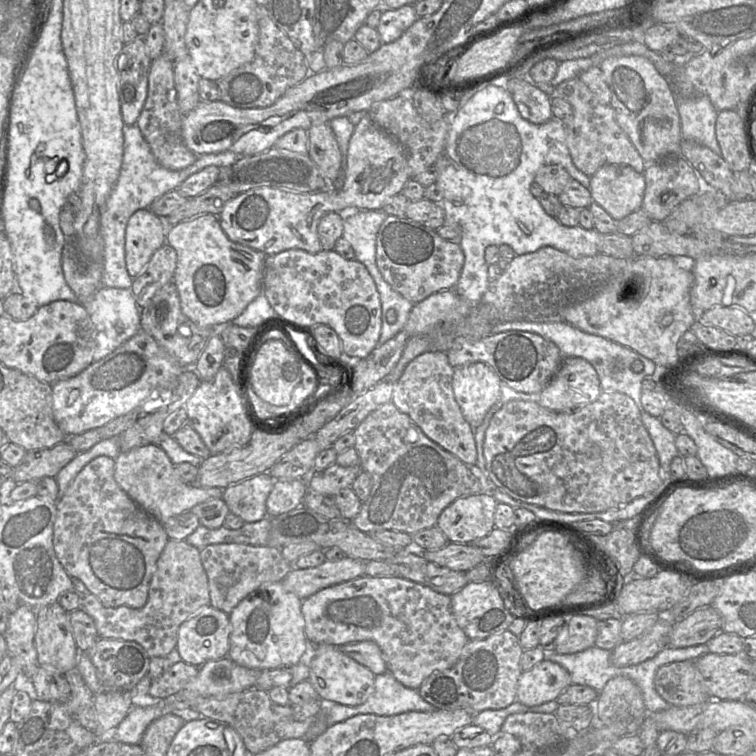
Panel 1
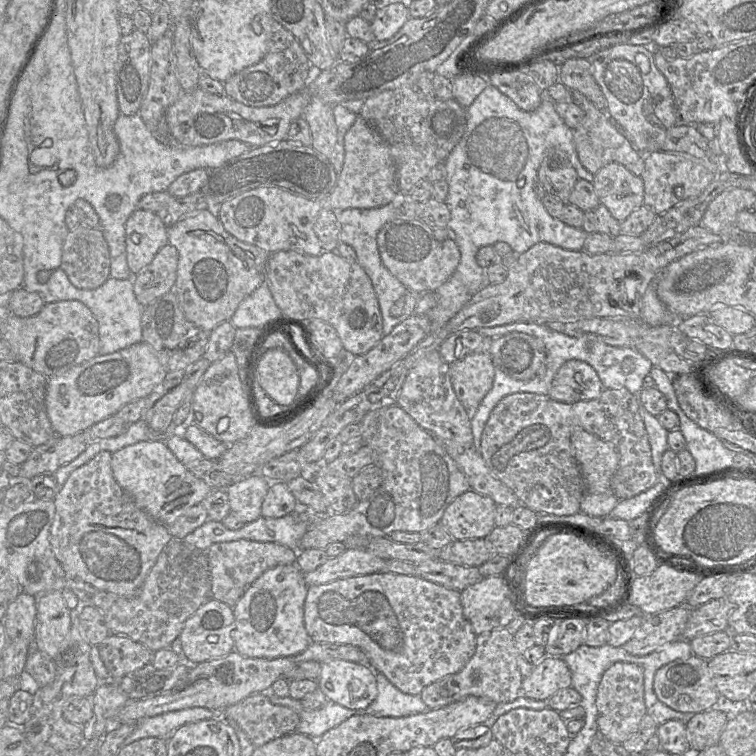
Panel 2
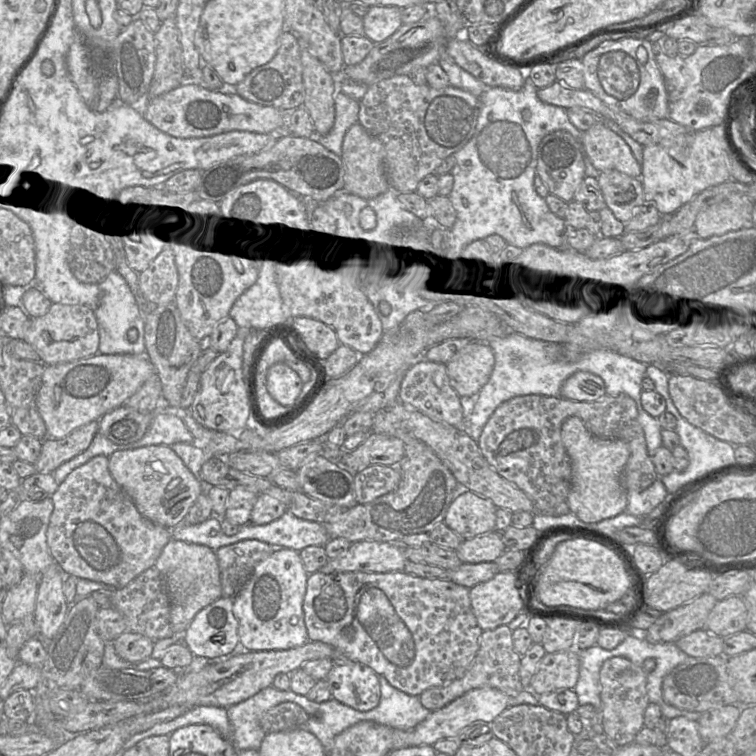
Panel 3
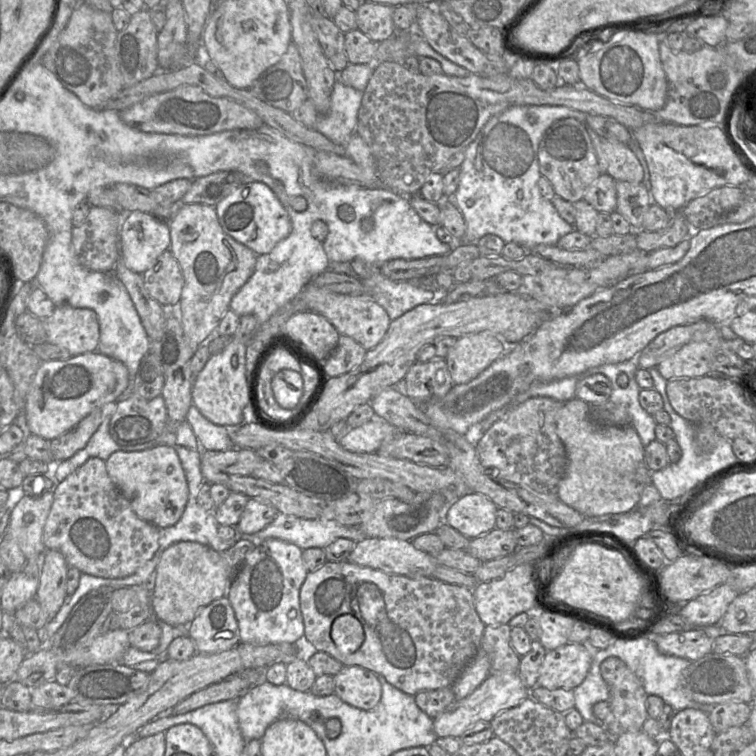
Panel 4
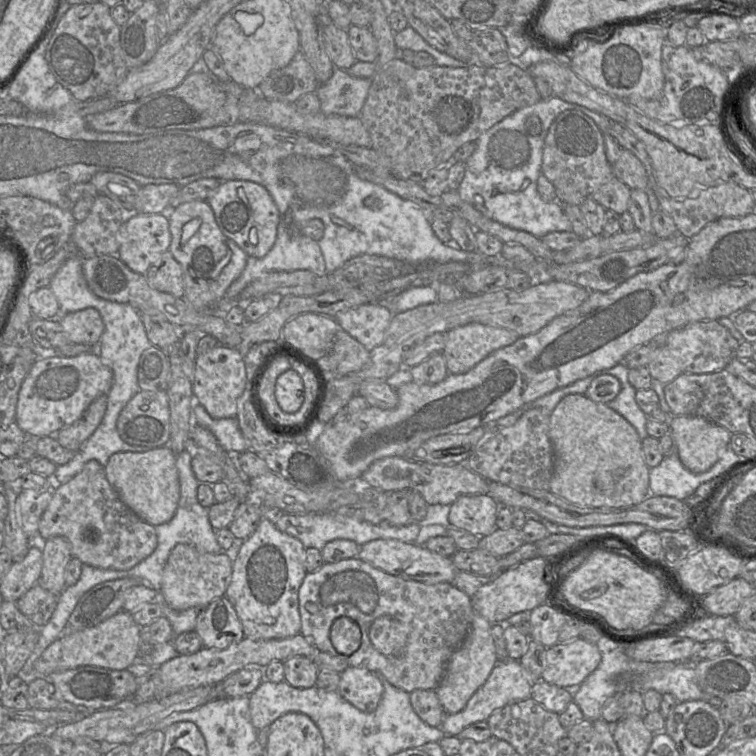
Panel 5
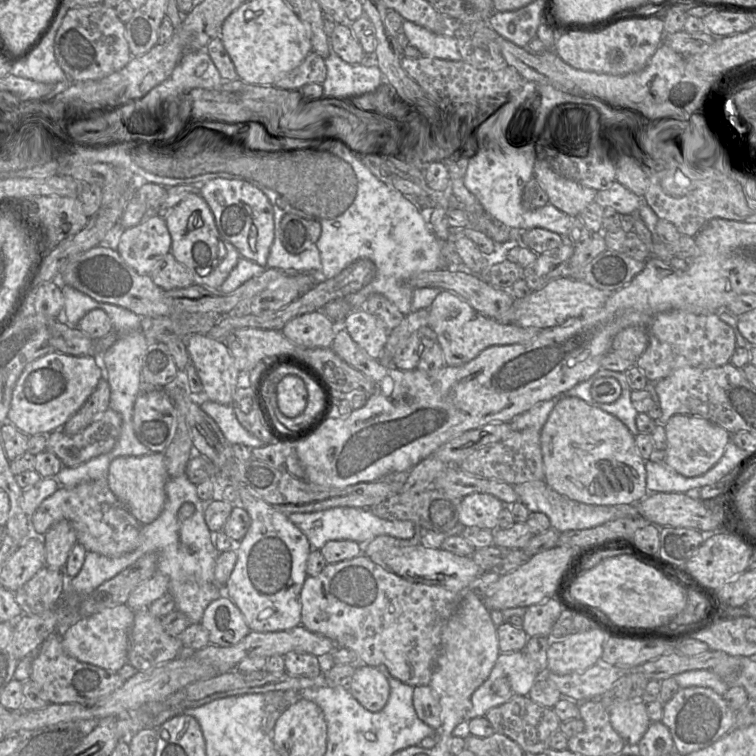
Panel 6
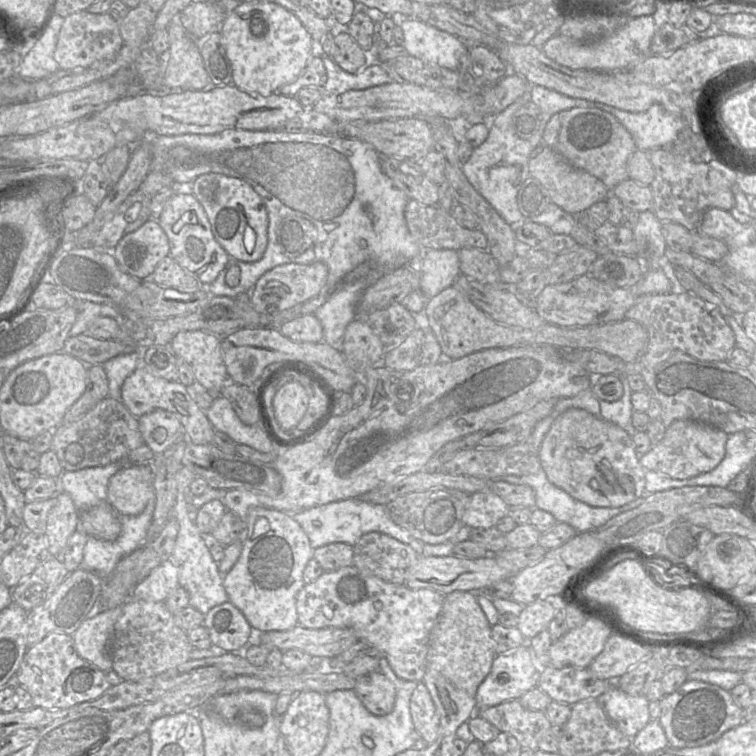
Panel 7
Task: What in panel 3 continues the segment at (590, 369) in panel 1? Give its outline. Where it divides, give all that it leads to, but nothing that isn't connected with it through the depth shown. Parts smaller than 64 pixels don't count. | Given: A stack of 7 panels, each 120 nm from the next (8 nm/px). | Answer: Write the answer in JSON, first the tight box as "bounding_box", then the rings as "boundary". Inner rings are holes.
{"bounding_box":[561,371,606,401],"boundary":[[[577,371],[568,377],[561,388],[561,397],[573,401],[596,401],[606,395],[605,383],[598,375]]]}

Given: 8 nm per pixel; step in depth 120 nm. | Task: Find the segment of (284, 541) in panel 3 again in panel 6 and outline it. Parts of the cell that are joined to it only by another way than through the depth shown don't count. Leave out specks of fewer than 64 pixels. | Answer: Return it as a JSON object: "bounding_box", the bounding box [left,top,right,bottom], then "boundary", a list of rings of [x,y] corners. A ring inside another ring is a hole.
{"bounding_box":[288,507,466,549],"boundary":[[[334,507],[316,512],[291,513],[288,519],[307,537],[312,549],[321,549],[326,542],[332,540],[352,540],[365,545],[380,535],[390,535],[400,539],[410,539],[415,533],[420,533],[420,544],[426,548],[439,549],[443,541],[460,535],[466,527],[457,523],[452,529],[443,533],[428,531],[409,520],[388,520],[374,515],[368,508]]]}

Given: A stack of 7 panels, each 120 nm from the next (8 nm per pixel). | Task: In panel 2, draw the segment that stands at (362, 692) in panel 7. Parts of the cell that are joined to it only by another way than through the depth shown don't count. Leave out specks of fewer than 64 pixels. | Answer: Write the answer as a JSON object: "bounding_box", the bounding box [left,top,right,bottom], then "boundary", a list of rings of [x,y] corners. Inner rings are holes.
{"bounding_box":[317,660,378,709],"boundary":[[[347,660],[321,663],[317,683],[329,701],[350,709],[366,709],[378,694],[375,671]]]}

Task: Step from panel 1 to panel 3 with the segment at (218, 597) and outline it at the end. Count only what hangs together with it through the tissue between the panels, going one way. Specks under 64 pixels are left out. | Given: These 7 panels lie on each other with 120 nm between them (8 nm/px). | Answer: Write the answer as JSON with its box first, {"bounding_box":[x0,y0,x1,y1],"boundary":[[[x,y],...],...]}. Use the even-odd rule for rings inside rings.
{"bounding_box":[215,539,276,599],"boundary":[[[246,539],[215,551],[222,596],[233,599],[251,578],[256,565],[276,548],[259,540]]]}

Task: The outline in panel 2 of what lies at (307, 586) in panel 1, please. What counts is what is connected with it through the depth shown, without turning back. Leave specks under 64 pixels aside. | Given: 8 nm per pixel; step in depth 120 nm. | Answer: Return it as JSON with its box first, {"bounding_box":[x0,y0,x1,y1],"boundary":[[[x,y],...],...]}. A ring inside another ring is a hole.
{"bounding_box":[304,548,385,586],"boundary":[[[349,548],[336,557],[328,558],[314,571],[304,573],[304,580],[307,586],[312,586],[343,578],[378,573],[385,566],[385,561],[370,552]]]}

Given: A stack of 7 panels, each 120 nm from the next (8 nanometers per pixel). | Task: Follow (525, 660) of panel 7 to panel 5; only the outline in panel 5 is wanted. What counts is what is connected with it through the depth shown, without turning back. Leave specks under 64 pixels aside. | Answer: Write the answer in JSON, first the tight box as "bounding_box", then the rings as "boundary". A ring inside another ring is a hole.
{"bounding_box":[441,660,532,736],"boundary":[[[499,660],[486,682],[472,695],[465,708],[458,713],[445,715],[441,728],[446,735],[458,736],[466,727],[476,722],[487,721],[495,710],[530,698],[532,684],[518,660]]]}

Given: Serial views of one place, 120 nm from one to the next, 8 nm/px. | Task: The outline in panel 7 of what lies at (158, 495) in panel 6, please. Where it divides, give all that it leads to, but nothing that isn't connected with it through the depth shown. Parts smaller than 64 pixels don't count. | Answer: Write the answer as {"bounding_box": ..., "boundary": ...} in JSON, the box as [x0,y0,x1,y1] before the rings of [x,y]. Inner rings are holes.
{"bounding_box":[107,463,153,516],"boundary":[[[152,463],[131,465],[110,478],[107,502],[119,515],[135,516],[144,511],[153,495]]]}

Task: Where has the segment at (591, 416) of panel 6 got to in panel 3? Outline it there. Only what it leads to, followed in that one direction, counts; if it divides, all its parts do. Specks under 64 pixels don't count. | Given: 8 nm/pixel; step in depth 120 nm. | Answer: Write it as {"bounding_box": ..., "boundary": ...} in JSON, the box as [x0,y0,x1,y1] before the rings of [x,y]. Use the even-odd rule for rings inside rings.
{"bounding_box":[561,416,630,523],"boundary":[[[576,416],[565,419],[561,438],[571,460],[571,490],[568,494],[570,513],[586,523],[596,523],[626,511],[628,492],[622,484],[622,471],[630,457],[630,446],[620,439],[592,435]]]}

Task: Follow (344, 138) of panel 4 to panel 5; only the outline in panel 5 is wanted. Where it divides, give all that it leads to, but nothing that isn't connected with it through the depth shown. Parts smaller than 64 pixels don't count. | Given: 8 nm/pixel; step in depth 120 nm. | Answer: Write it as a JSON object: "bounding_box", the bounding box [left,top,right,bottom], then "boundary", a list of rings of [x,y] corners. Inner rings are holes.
{"bounding_box":[316,66,372,117],"boundary":[[[334,66],[332,76],[316,89],[320,112],[325,115],[360,117],[371,83],[372,79],[351,76]]]}

